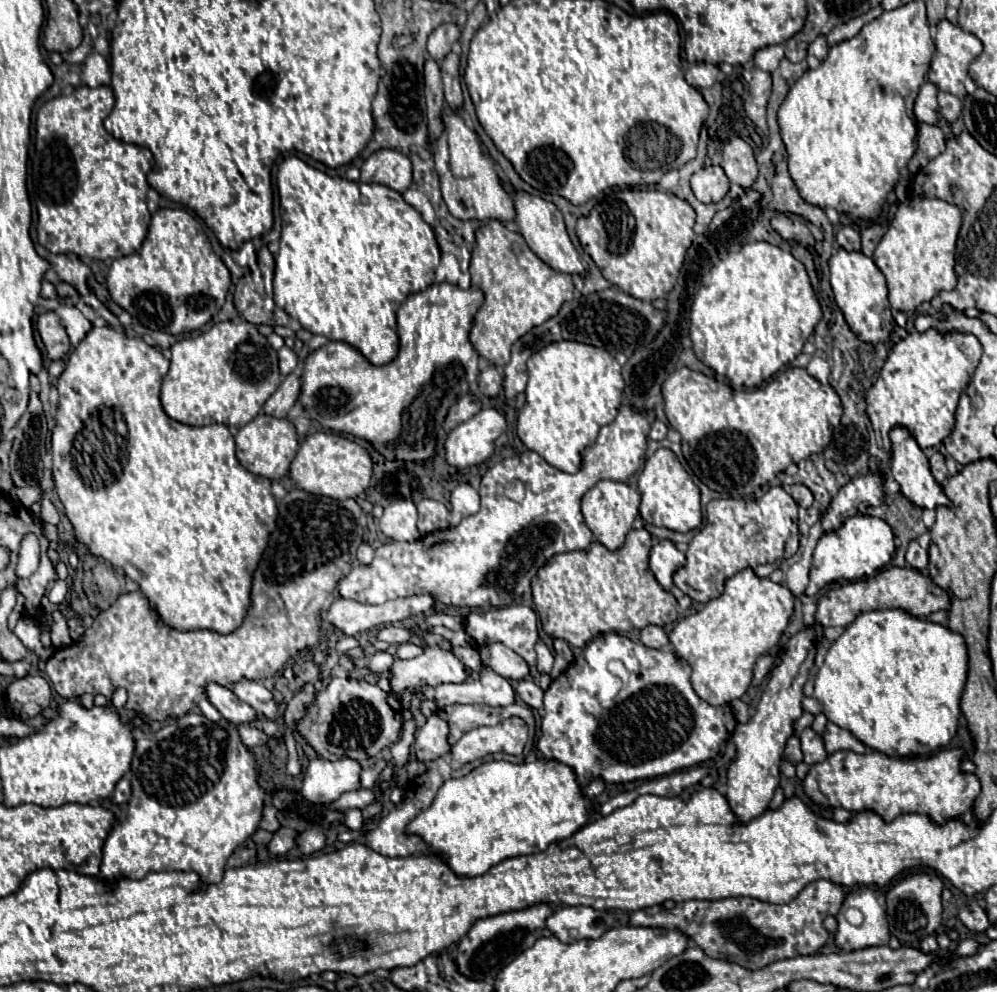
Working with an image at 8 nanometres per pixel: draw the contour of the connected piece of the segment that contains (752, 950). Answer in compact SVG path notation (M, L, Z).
M820 879L806 885L792 903L772 905L752 897L730 897L718 901L682 901L672 909L648 907L630 913L630 925L670 927L684 931L706 955L728 957L748 969L762 969L770 961L816 955L828 939L824 929L826 915L836 915L842 907L844 891L840 885Z

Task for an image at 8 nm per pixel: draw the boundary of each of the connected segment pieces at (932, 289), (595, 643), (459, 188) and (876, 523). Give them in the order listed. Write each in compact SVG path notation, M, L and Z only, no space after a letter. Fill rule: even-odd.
M910 197L904 203L898 205L896 217L878 243L874 251L874 263L884 273L888 283L888 301L890 307L896 311L916 311L924 301L930 301L934 295L938 295L944 289L954 289L956 275L954 275L954 251L956 251L956 239L962 225L962 211L956 205L950 205L940 199L920 199Z
M604 633L592 639L580 657L574 659L558 679L552 681L544 693L544 719L542 737L538 739L538 751L544 759L560 761L574 769L580 787L586 787L592 779L600 777L606 783L626 783L636 779L648 779L668 775L680 769L694 767L698 763L716 759L722 743L732 735L730 705L710 705L702 701L690 683L690 665L674 651L650 649L642 643L634 643L618 633ZM610 661L620 661L628 671L628 681L612 695L608 689L610 679L618 679L610 673Z
M450 109L442 115L444 119L444 133L436 141L436 171L440 175L440 189L442 197L448 205L448 211L456 219L500 219L500 221L514 221L514 203L512 197L500 185L498 173L494 171L492 159L482 153L482 143L478 141L476 133L468 129L458 113Z
M854 515L848 517L838 529L824 533L816 549L812 553L812 567L810 567L810 583L804 595L814 597L826 585L836 581L856 581L864 577L874 577L882 567L886 567L894 555L894 533L890 525L878 517L870 515Z

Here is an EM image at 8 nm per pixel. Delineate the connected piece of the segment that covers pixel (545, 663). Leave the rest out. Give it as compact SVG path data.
M538 643L536 645L536 655L538 655L538 671L540 673L550 673L552 665L554 665L554 655L552 651L544 645L544 643Z

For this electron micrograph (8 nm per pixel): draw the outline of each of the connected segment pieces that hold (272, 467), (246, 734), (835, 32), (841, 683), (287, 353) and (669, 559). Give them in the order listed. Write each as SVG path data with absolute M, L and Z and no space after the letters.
M266 413L256 415L236 435L236 457L254 475L268 479L282 479L288 475L288 467L298 451L296 427L288 419L276 419Z
M240 727L240 737L246 747L250 747L250 743L260 743L260 745L268 743L268 737L264 735L264 731L258 731L258 733L256 731L258 731L256 727Z
M876 7L863 15L851 19L847 23L839 24L828 35L826 35L828 45L831 47L836 43L854 37L864 25L872 21L874 17L878 17L878 13L882 13L882 11L884 11L882 7Z
M902 609L868 611L832 643L814 679L814 697L824 707L828 721L848 729L864 745L888 757L918 755L924 747L938 749L950 743L960 717L960 697L968 675L966 643L960 633Z
M286 345L282 349L278 349L278 361L280 361L280 373L282 375L292 373L296 369L296 365L298 365L296 353L290 347L286 347Z
M658 541L650 551L650 569L662 589L670 591L674 587L674 573L686 563L684 553L680 553L670 541Z

